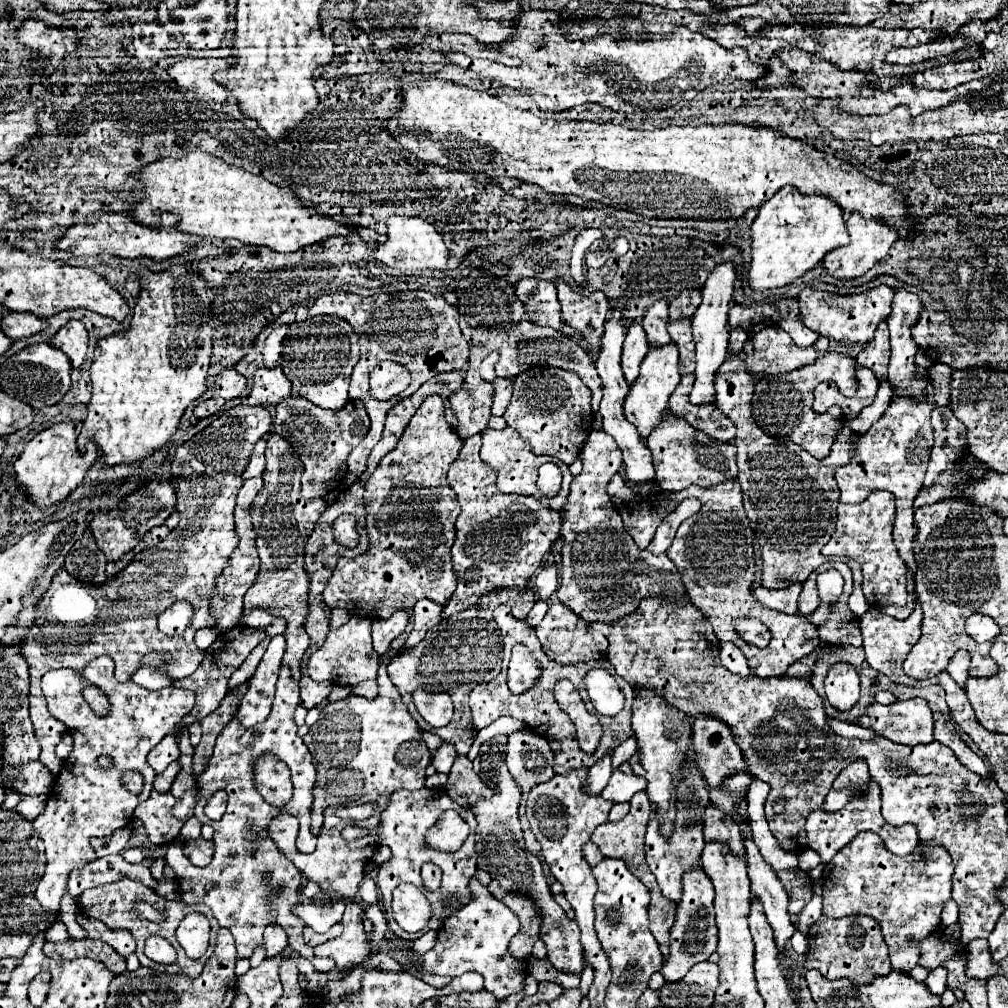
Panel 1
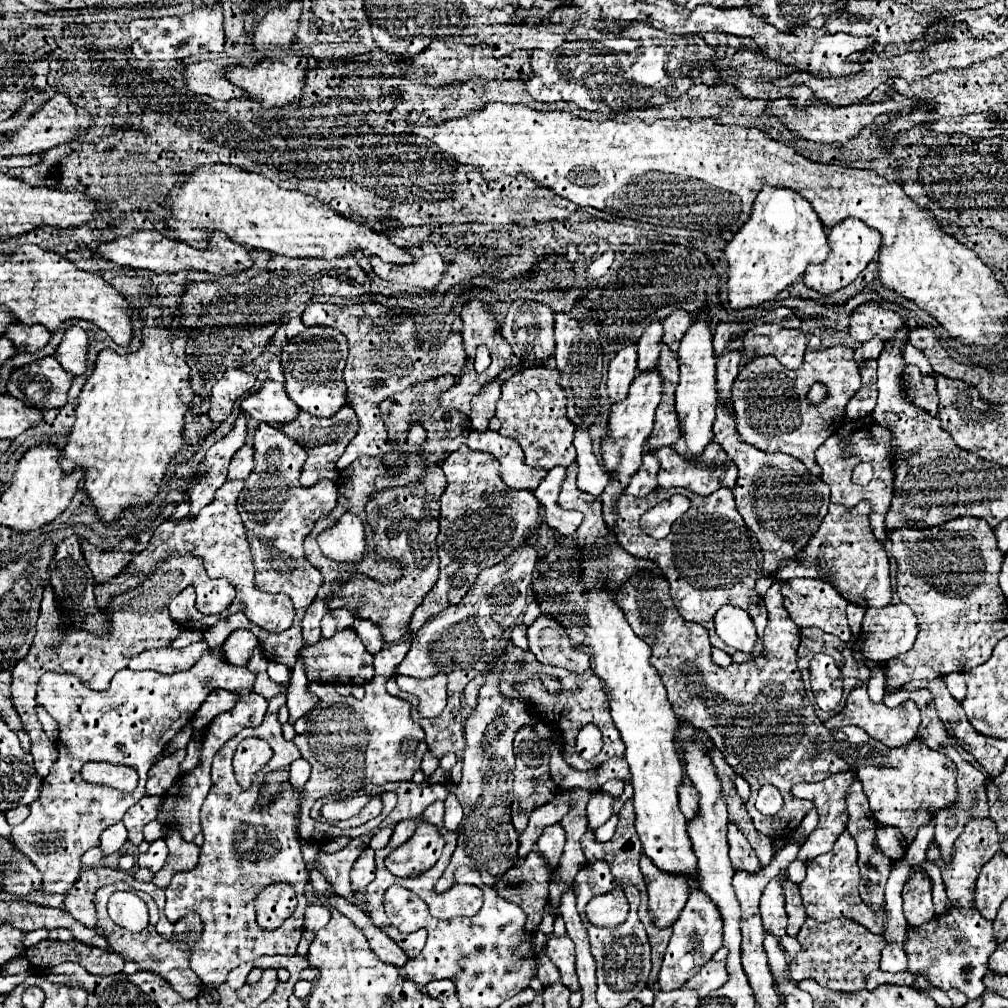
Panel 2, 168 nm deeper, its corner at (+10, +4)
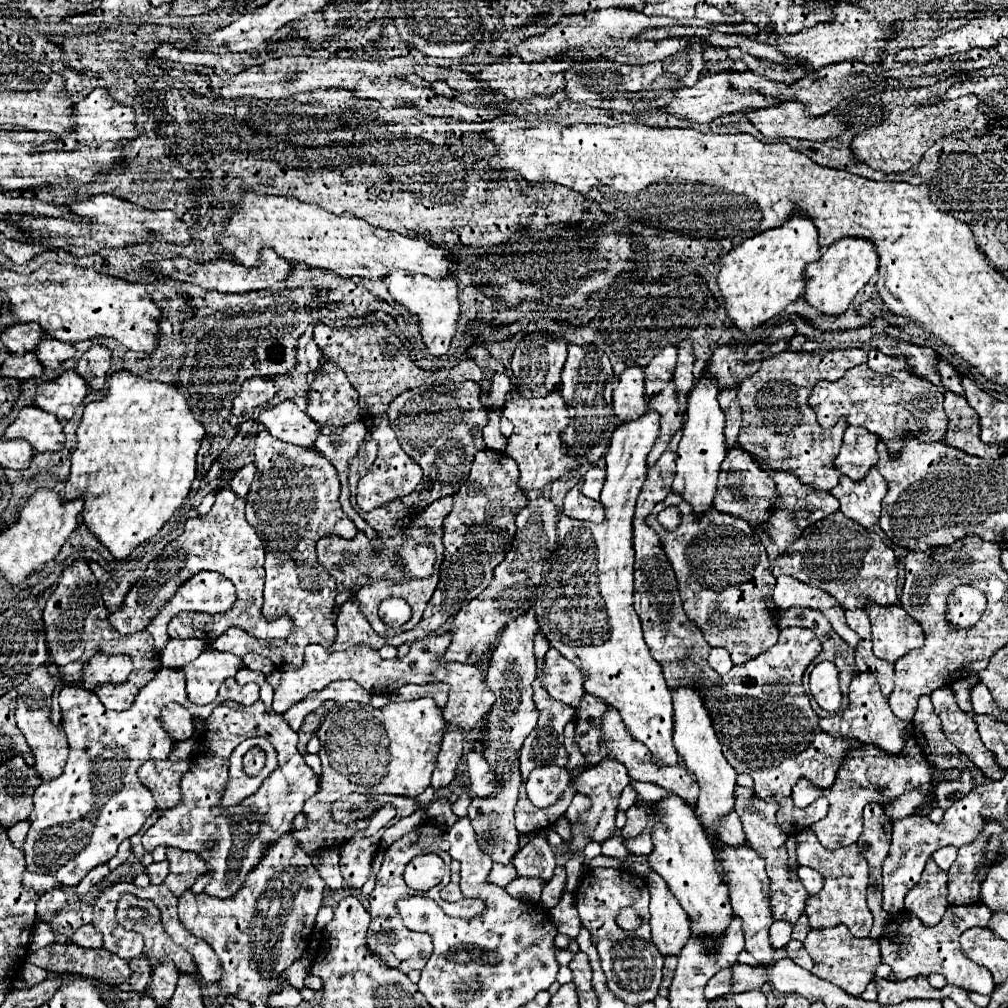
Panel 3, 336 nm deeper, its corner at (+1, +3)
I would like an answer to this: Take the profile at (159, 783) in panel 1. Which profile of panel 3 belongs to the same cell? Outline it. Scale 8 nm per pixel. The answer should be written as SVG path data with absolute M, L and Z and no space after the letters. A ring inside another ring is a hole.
M146 761L138 769L138 779L154 795L156 809L168 811L182 801L180 779L188 771L190 761Z

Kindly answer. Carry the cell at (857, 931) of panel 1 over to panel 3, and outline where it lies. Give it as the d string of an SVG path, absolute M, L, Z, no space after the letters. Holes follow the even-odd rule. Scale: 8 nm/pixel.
M836 925L832 929L812 929L804 941L804 949L814 959L812 975L834 983L848 995L860 995L872 981L876 967L880 965L880 949L876 939L856 939L848 927Z

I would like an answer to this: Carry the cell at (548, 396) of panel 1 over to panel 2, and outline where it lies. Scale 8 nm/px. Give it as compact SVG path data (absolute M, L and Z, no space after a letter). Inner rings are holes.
M531 366L515 372L501 386L501 400L497 402L497 418L501 420L501 434L515 438L529 466L555 468L569 466L575 460L573 434L575 426L567 418L567 394L561 388L561 372L547 366Z

